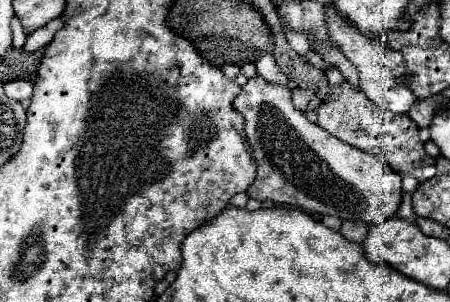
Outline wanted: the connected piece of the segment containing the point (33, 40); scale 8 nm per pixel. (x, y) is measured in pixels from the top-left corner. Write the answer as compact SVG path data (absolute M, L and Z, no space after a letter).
M57 16L57 18L49 20L43 28L37 28L37 30L33 30L33 32L27 32L27 40L25 40L25 46L23 46L23 48L25 48L27 52L35 52L35 50L43 48L45 44L49 44L49 42L53 40L55 32L61 30L63 24L65 24L63 16Z

